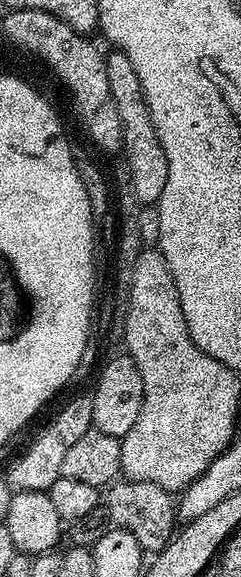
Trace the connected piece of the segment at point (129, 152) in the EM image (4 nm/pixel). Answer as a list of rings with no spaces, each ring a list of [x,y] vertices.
[[[119,48],[113,49],[105,57],[106,76],[110,80],[110,96],[114,96],[114,104],[118,108],[118,116],[122,120],[124,145],[122,155],[128,161],[128,174],[132,177],[132,194],[140,202],[159,203],[162,188],[166,188],[168,161],[166,152],[158,140],[158,132],[152,123],[150,108],[146,104],[146,96],[142,92],[142,80],[138,80],[138,72],[130,62],[130,56]]]

